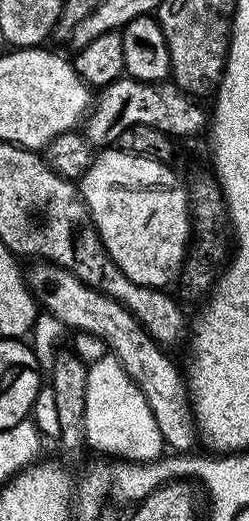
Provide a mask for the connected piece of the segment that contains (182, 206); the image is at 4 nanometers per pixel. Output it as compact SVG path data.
M105 148L102 149L100 153L96 155L96 157L94 157L93 162L87 168L87 172L81 177L81 179L79 179L79 189L81 192L81 199L85 201L87 218L88 221L91 223L92 229L95 231L95 234L96 234L95 229L97 229L97 234L99 237L101 237L100 245L103 247L103 249L105 249L106 252L109 253L109 259L112 260L112 262L114 262L115 265L117 265L118 270L123 271L123 273L125 273L126 276L130 278L130 280L132 280L135 284L139 284L140 286L151 286L154 288L169 288L169 285L171 285L173 281L176 283L178 279L180 279L181 277L181 267L184 266L185 264L185 255L191 246L191 219L189 217L189 191L187 189L186 183L182 181L182 179L181 182L179 179L177 179L177 174L175 171L172 170L173 168L174 167L172 165L166 164L164 162L156 162L155 160L143 160L143 156L131 156L127 152L123 152L122 150L116 148Z

